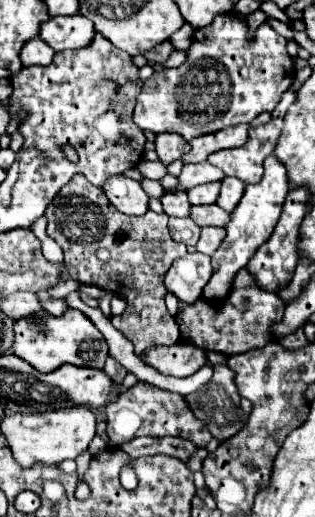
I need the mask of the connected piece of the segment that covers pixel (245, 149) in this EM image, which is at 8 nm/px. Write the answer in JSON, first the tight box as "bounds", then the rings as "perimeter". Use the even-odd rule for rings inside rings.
{"bounds":[208,118,282,184],"perimeter":[[[272,118],[268,124],[252,126],[244,146],[214,152],[208,162],[224,170],[226,176],[236,176],[244,184],[256,184],[264,174],[264,160],[274,152],[274,146],[282,134],[282,126],[282,118]]]}

